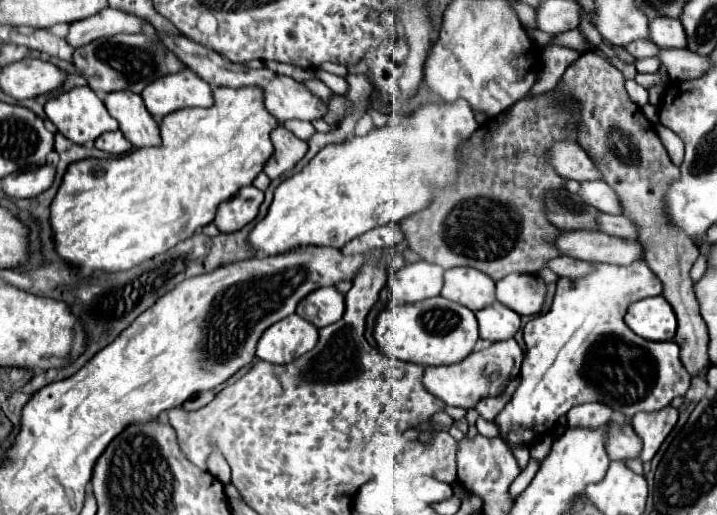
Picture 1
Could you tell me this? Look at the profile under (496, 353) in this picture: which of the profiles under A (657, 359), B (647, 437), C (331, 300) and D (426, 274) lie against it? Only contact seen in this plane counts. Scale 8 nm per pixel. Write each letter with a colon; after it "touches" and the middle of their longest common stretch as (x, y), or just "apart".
A: touches (521, 363)
B: apart
C: apart
D: apart

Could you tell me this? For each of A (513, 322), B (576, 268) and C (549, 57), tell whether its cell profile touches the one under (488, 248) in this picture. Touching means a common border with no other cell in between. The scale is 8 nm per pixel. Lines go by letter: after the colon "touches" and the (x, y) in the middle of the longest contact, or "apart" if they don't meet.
A: apart
B: touches (552, 259)
C: touches (539, 93)

